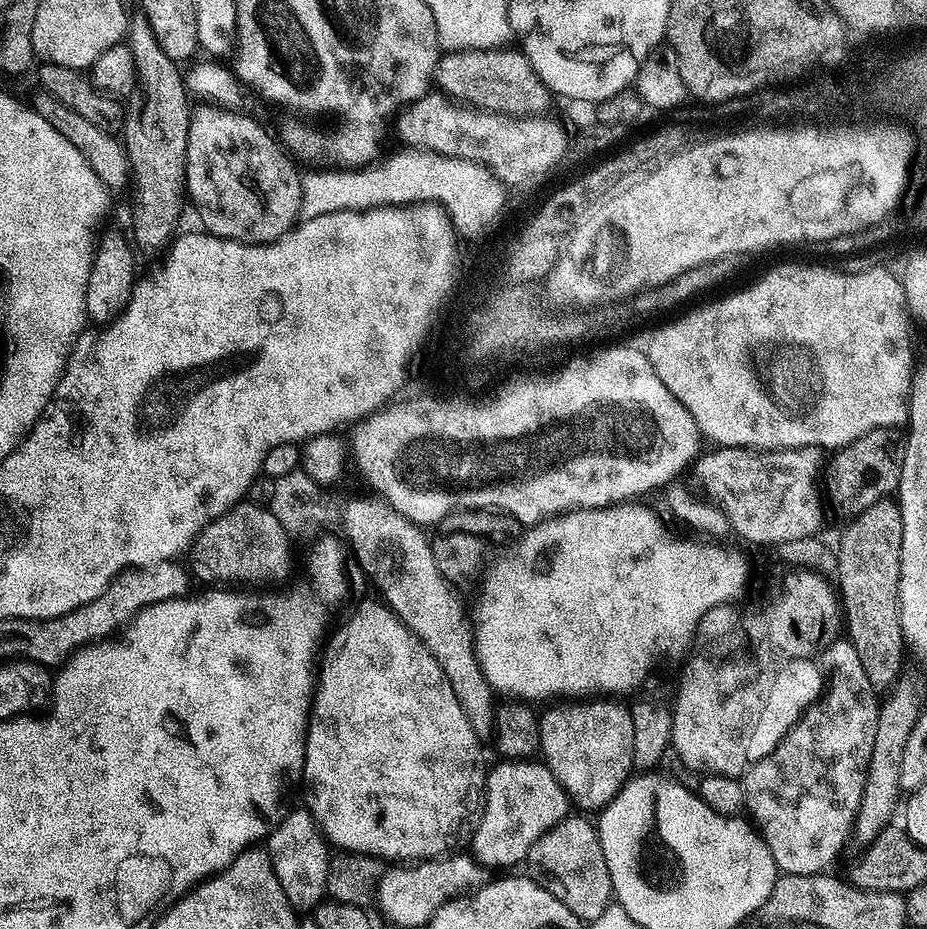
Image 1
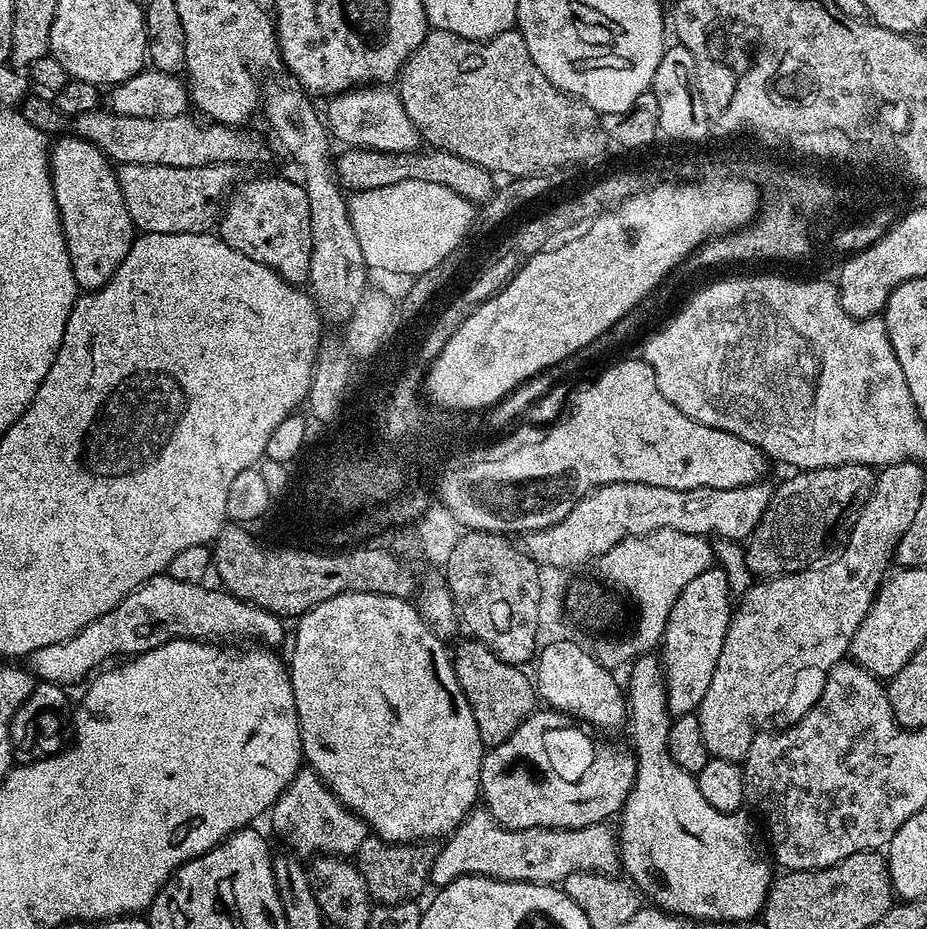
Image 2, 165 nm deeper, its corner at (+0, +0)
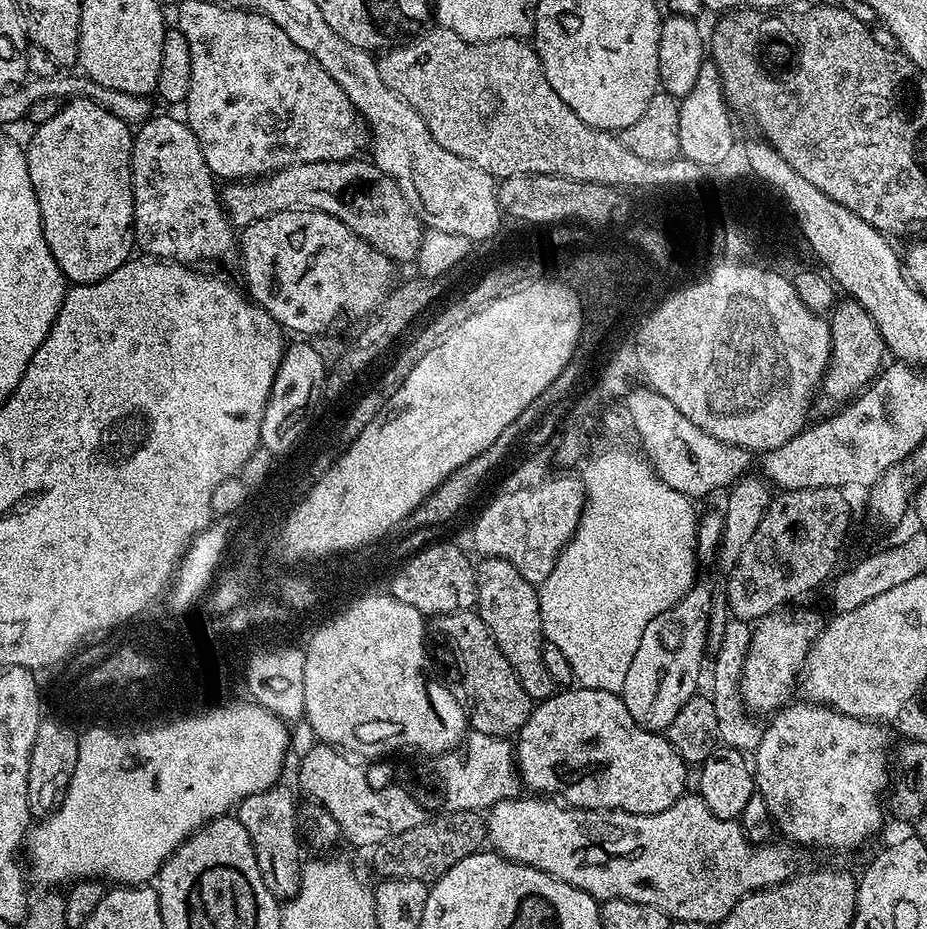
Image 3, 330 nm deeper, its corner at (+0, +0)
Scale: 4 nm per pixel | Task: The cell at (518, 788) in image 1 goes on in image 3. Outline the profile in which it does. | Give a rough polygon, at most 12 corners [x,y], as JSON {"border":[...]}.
{"border":[[557,691],[520,727],[532,794],[647,816],[690,768],[623,695]]}

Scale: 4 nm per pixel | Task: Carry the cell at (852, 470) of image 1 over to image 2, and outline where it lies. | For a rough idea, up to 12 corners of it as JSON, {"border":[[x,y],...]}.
{"border":[[867,464],[775,485],[746,541],[756,578],[813,567],[872,497]]}

